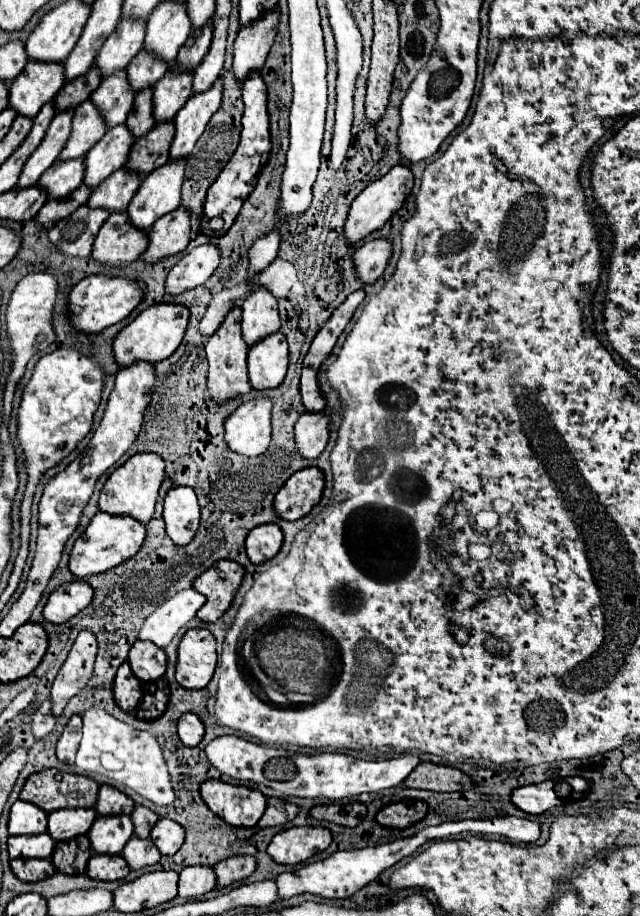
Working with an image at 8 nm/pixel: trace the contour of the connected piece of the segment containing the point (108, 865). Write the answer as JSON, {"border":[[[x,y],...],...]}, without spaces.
{"border":[[[94,854],[88,862],[86,874],[94,880],[122,880],[130,872],[126,860],[122,856],[108,856],[108,854]]]}

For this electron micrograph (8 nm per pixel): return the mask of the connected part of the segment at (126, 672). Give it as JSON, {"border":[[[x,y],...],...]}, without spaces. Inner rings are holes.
{"border":[[[124,662],[118,668],[116,680],[114,680],[114,698],[116,704],[124,710],[124,712],[132,712],[140,700],[142,692],[140,692],[140,682],[138,678],[134,678],[130,666]]]}

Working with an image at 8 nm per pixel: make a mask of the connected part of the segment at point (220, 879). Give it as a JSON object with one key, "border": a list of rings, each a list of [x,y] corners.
{"border":[[[234,856],[218,862],[214,866],[216,872],[216,888],[232,886],[244,878],[248,878],[256,870],[256,860],[250,856]]]}

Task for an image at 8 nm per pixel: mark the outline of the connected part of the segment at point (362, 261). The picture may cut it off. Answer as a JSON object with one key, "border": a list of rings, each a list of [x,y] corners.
{"border":[[[368,240],[364,246],[356,248],[352,254],[356,278],[364,286],[372,286],[384,272],[388,258],[392,254],[392,246],[388,240]]]}

